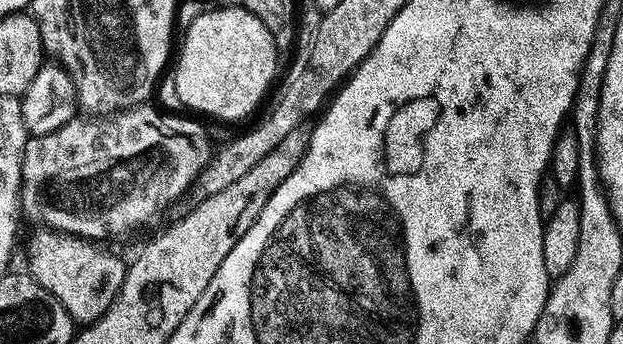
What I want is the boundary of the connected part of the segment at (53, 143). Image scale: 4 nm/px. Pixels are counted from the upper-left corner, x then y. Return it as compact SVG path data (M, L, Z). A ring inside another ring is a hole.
M140 104L125 110L111 111L109 114L87 116L91 118L82 118L76 116L70 118L69 121L48 134L37 134L28 137L23 153L23 189L21 191L21 202L31 214L36 214L40 218L40 223L46 224L50 229L57 230L65 234L78 234L80 238L88 240L103 240L99 238L119 238L127 235L131 230L141 228L153 221L155 216L165 211L171 204L175 203L192 184L196 177L200 177L204 170L199 166L198 151L194 147L187 145L186 139L176 141L176 138L167 138L161 136L157 130L157 126L163 126L159 122L160 111L151 104Z

